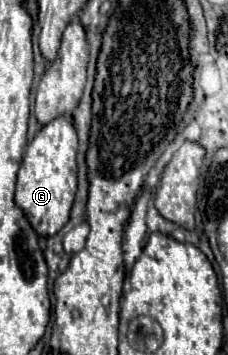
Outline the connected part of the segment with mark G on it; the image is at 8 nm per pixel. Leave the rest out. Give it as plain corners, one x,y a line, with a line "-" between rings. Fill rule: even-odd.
62,114
52,122
40,126
34,140
28,142
22,166
18,170
16,204
26,212
38,234
50,236
54,234
54,230
60,230
70,218
78,176
76,154
78,154
78,136
72,116
68,114

